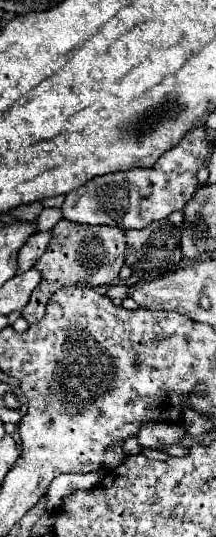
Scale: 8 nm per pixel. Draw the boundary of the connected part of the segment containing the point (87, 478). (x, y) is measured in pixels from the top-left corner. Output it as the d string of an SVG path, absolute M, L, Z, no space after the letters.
M102 469L88 475L58 475L46 491L46 511L56 511L62 505L62 499L78 489L92 489L102 481Z

